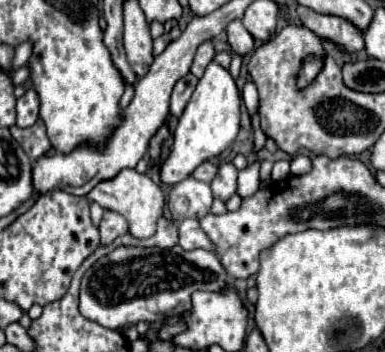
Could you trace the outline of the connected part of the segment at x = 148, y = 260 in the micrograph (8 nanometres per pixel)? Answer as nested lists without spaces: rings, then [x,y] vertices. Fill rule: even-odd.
[[[179,245],[171,249],[157,247],[119,247],[101,257],[83,275],[79,289],[79,311],[85,319],[107,329],[125,329],[139,321],[163,321],[189,309],[189,297],[195,291],[219,291],[227,283],[227,273],[219,257],[205,249],[185,251]]]

